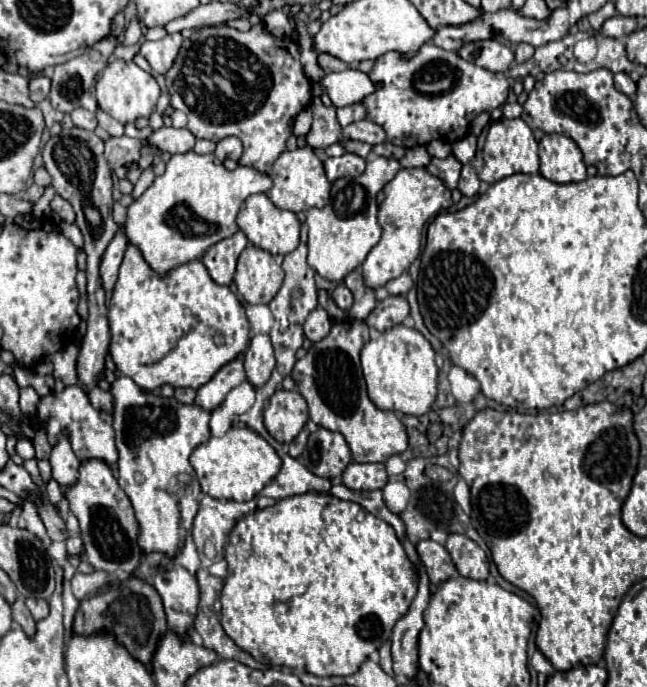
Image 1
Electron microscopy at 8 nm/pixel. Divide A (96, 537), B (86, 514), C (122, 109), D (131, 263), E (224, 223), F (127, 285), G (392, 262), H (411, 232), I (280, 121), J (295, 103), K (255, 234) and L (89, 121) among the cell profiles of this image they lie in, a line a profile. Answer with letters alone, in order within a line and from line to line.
A B
C
D F
E
G H
I J
K
L

